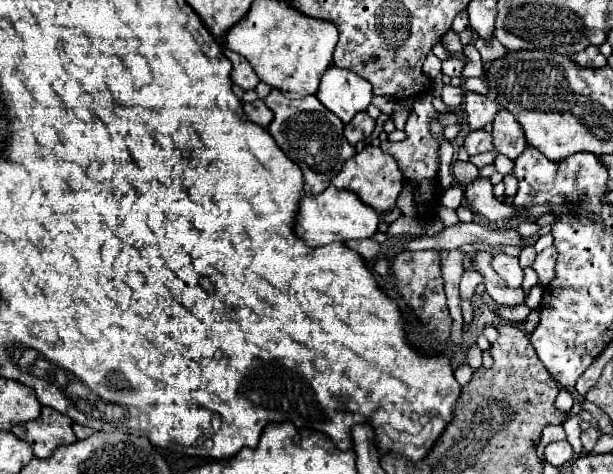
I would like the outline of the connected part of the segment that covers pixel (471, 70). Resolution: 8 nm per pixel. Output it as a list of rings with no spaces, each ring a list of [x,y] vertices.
[[[468,43],[464,47],[464,53],[468,55],[468,59],[472,61],[470,65],[464,66],[464,71],[462,71],[461,76],[466,79],[466,77],[481,77],[484,71],[485,64],[481,60],[481,55],[476,49],[474,43]]]

